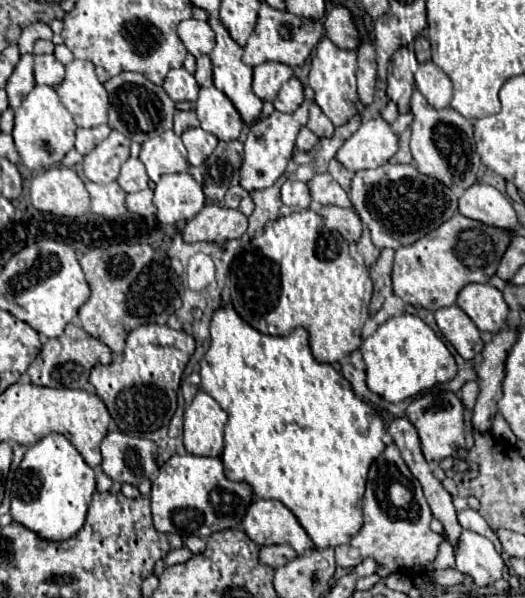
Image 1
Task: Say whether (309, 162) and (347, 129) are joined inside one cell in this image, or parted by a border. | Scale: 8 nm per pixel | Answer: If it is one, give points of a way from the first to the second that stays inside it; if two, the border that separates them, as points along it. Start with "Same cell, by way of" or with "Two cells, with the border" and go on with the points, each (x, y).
Same cell, by way of (329, 150)

